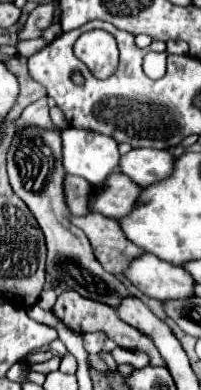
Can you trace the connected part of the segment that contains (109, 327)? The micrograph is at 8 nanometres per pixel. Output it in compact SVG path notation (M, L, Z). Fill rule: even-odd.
M66 290L66 292L62 292L62 294L58 296L54 308L56 308L56 316L58 316L66 326L70 326L74 332L86 334L86 332L104 330L104 332L108 334L108 338L114 340L120 348L126 348L126 350L134 350L134 348L136 348L136 350L146 352L146 354L150 356L150 364L158 364L158 366L164 366L164 364L166 364L166 362L162 362L160 352L154 348L154 342L152 342L148 336L144 336L142 332L138 332L138 328L122 322L122 320L118 318L116 310L114 310L114 308L108 308L108 304L98 304L98 302L94 302L94 300L88 300L88 298L80 296L80 294L74 292L74 290Z

